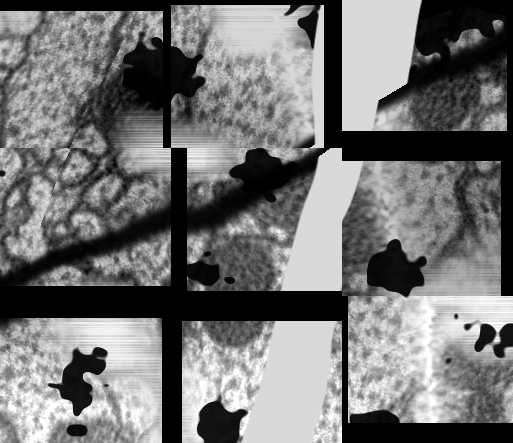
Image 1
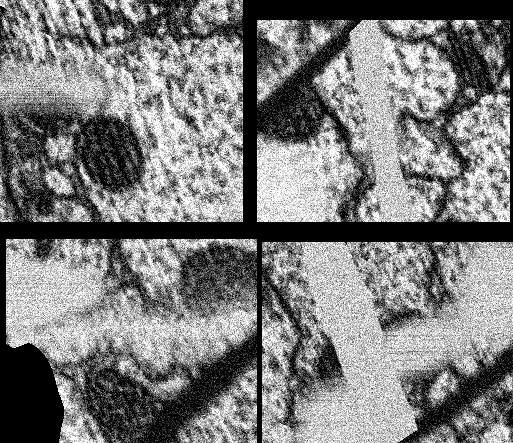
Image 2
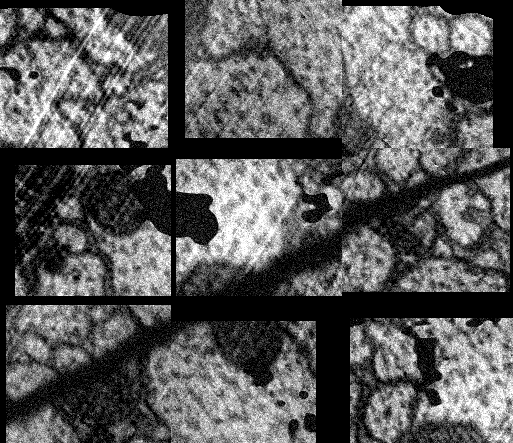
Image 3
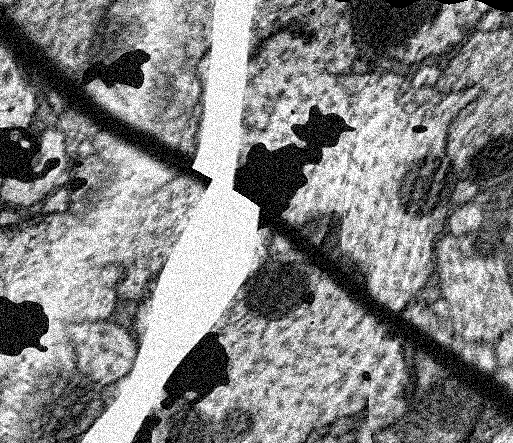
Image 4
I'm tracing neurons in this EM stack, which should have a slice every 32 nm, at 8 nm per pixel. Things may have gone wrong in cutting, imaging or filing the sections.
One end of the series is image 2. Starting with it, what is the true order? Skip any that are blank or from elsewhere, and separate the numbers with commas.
2, 3, 1, 4

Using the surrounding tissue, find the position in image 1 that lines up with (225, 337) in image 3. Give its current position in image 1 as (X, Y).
(259, 276)

